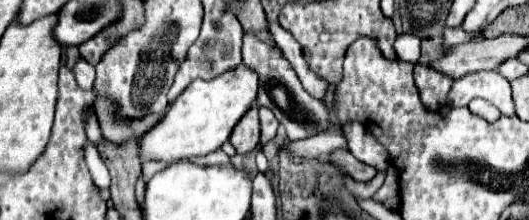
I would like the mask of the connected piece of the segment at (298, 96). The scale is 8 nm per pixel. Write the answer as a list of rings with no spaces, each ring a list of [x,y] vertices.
[[[245,36],[243,38],[243,64],[247,68],[253,68],[259,74],[257,106],[265,106],[275,114],[275,118],[285,126],[289,140],[307,138],[307,136],[319,134],[327,128],[327,124],[329,124],[327,108],[319,100],[315,100],[309,92],[303,90],[301,82],[297,80],[295,70],[281,56],[281,52],[277,48],[263,44],[255,36]]]

